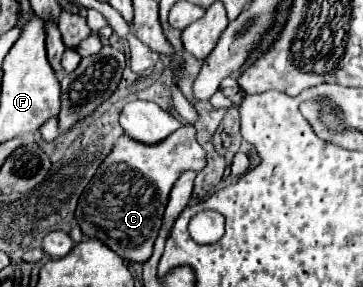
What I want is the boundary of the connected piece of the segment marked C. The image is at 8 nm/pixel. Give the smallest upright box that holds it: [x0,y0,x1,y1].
[76,125,206,263]

